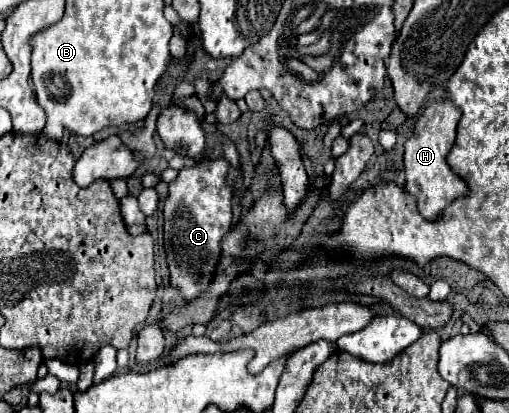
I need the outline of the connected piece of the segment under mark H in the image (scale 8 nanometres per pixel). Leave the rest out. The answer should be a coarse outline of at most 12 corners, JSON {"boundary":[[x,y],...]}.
{"boundary":[[435,101],[405,143],[405,191],[435,221],[469,193],[447,155],[461,113]]}

